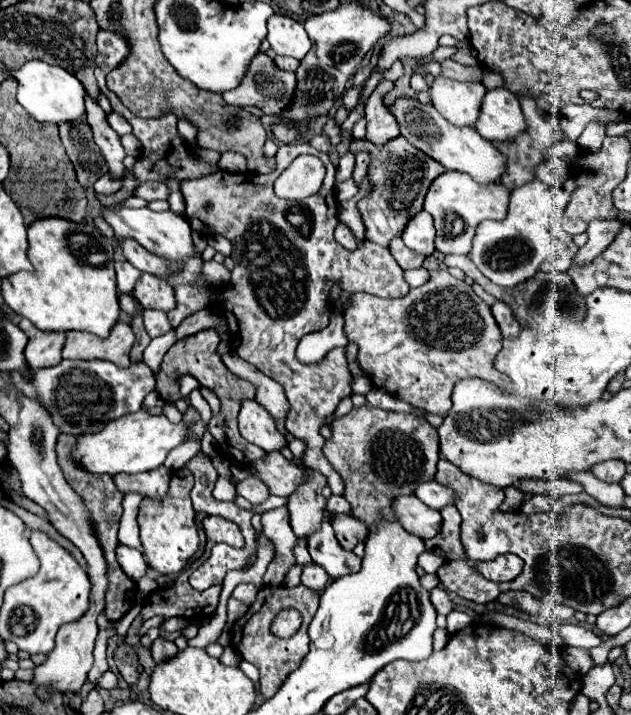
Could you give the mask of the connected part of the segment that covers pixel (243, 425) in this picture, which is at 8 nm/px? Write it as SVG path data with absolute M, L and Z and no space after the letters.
M244 399L238 423L240 423L240 435L264 451L278 451L288 443L278 433L274 417L254 399Z

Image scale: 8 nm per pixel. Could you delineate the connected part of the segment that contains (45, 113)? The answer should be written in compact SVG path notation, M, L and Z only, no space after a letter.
M28 61L20 67L14 77L18 79L18 103L40 123L62 123L76 121L84 115L84 95L82 83L58 65L48 65L44 61Z

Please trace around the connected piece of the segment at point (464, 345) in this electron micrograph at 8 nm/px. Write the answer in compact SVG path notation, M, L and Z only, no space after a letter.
M432 271L428 283L418 289L410 289L408 295L400 299L350 293L350 299L344 307L344 333L348 341L358 345L358 365L366 377L370 375L374 389L386 389L386 393L392 397L428 413L444 417L452 407L452 387L466 377L480 377L508 393L514 393L514 383L510 377L494 367L494 359L502 349L502 335L490 313L490 307L472 291L468 283L454 279L448 271Z

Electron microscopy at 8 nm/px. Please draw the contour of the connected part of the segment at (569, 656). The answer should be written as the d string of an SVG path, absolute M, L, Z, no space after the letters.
M564 647L564 649L560 651L560 657L564 657L564 659L568 661L568 665L570 665L572 669L576 669L578 673L582 673L582 675L586 675L586 673L590 671L590 667L592 667L592 659L590 659L590 655L588 655L586 649Z

